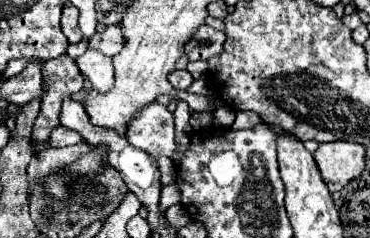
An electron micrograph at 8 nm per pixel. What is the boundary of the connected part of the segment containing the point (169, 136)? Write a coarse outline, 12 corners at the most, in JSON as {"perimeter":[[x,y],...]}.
{"perimeter":[[149,103],[127,121],[127,141],[151,157],[175,151],[174,115]]}

